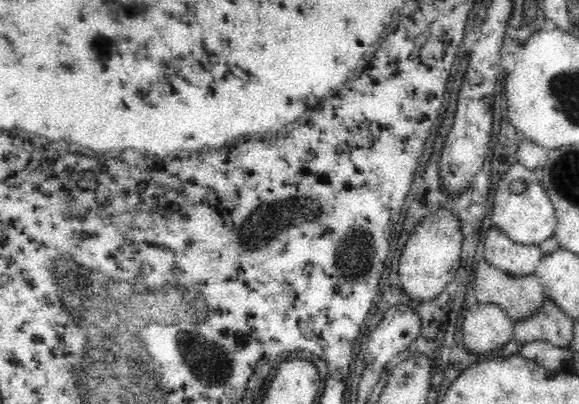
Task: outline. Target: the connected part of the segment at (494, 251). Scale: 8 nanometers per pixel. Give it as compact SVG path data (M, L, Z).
M495 226L487 230L481 243L487 262L511 276L533 274L543 258L539 244L513 242Z

